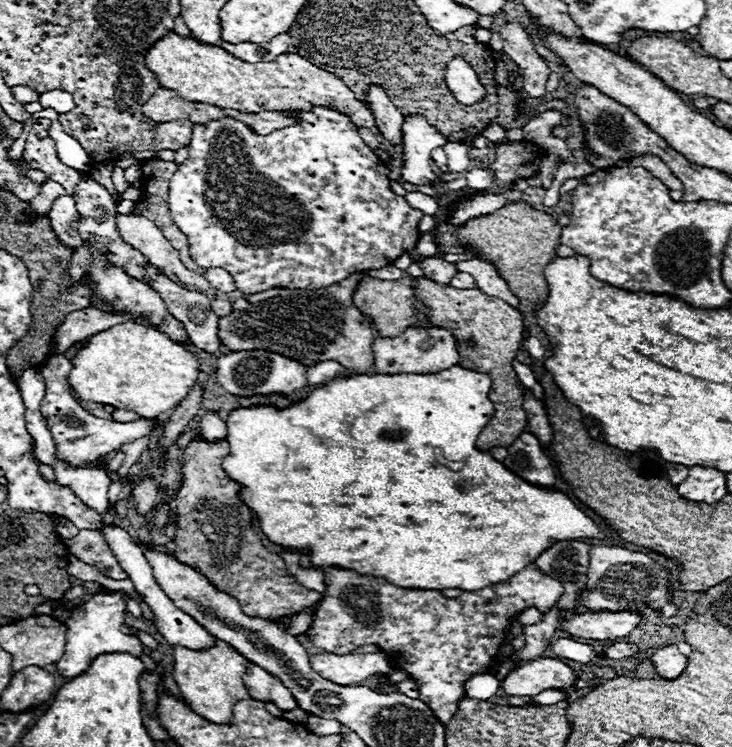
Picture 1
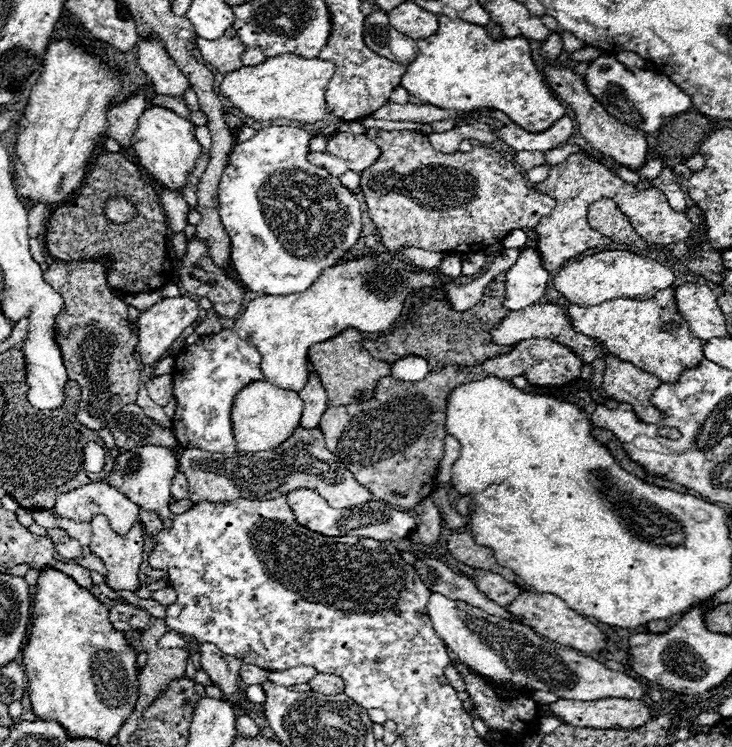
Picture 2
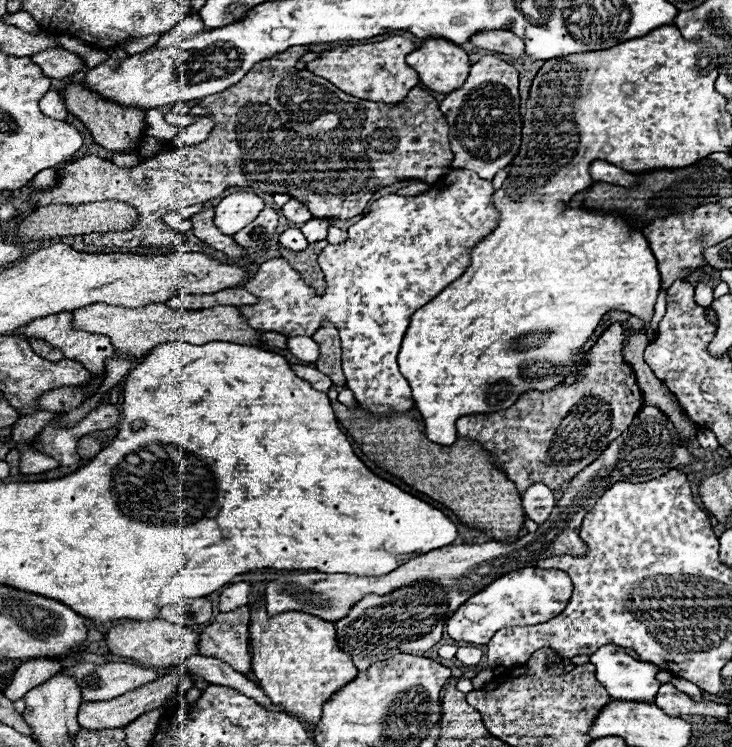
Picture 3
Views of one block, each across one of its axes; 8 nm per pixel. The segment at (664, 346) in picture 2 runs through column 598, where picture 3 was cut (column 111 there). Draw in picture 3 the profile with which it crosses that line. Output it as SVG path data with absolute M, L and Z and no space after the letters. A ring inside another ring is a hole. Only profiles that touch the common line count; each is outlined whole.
M90 304L72 312L72 326L82 332L102 334L112 340L118 354L126 358L142 358L152 348L172 340L186 340L190 344L206 342L234 342L244 346L262 346L262 332L252 328L236 306L214 306L206 310L172 310L166 304L150 304L142 308L124 308L114 304Z

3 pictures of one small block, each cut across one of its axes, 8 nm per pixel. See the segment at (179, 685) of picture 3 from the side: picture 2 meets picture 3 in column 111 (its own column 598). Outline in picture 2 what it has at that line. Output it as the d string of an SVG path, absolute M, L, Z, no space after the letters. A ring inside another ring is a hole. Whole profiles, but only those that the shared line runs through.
M604 698L594 702L580 700L564 700L550 704L550 712L558 716L562 722L572 726L588 726L600 730L612 728L640 728L648 720L652 720L652 712L642 700L626 700L626 698Z

